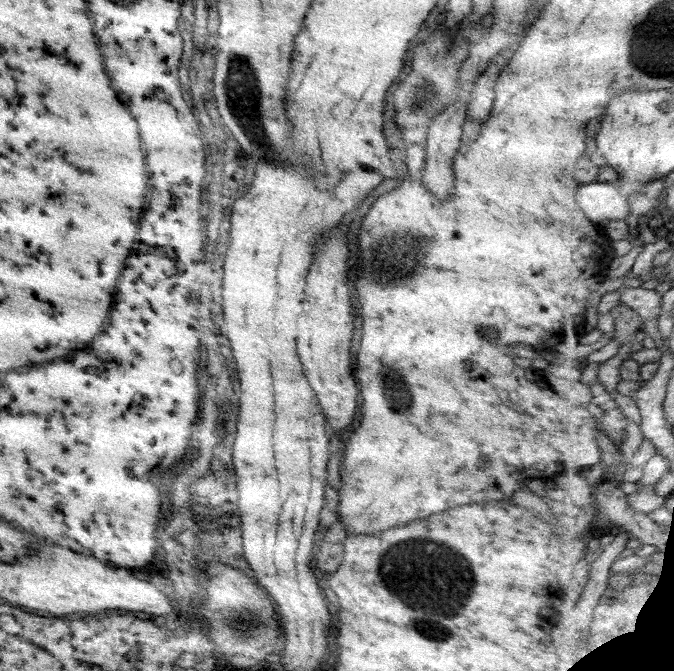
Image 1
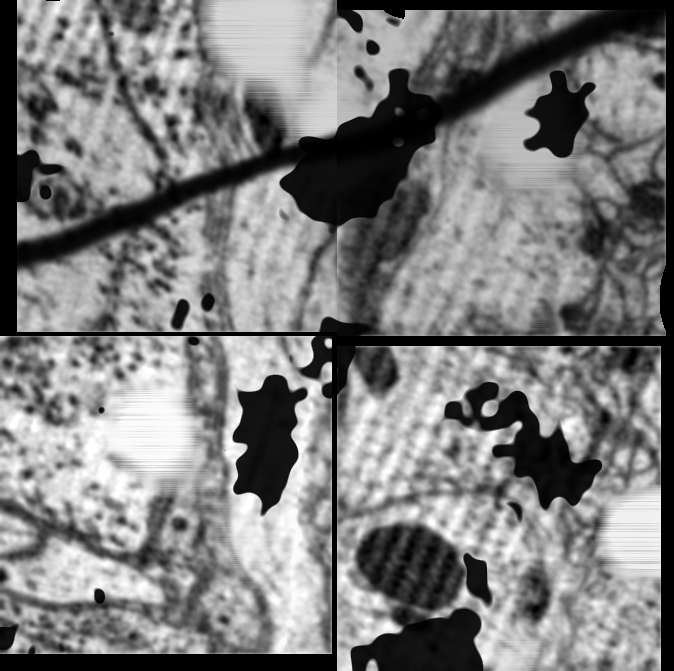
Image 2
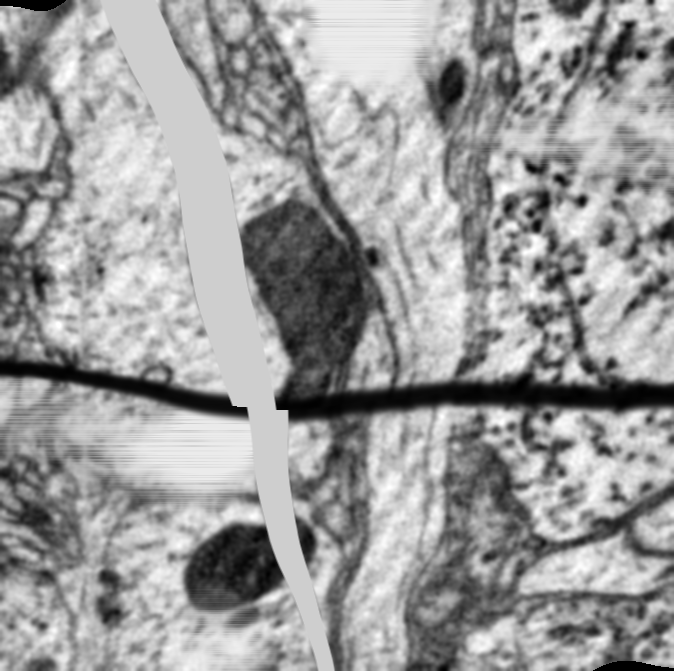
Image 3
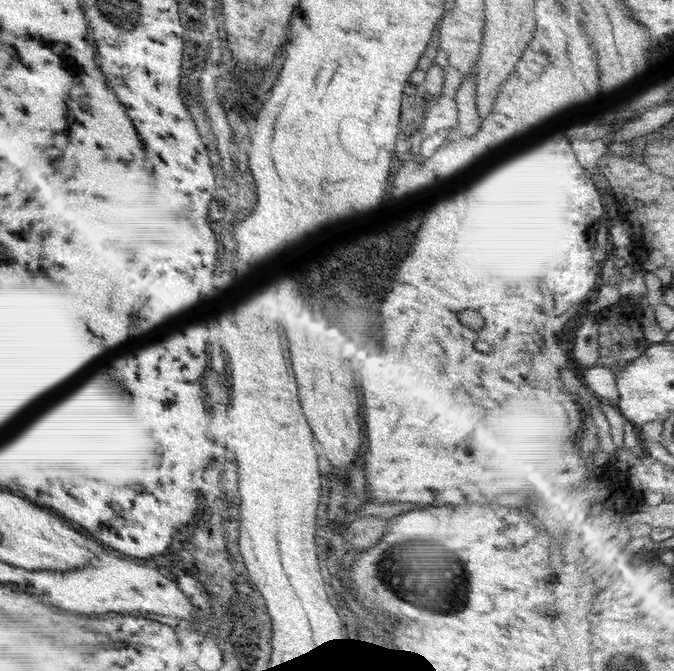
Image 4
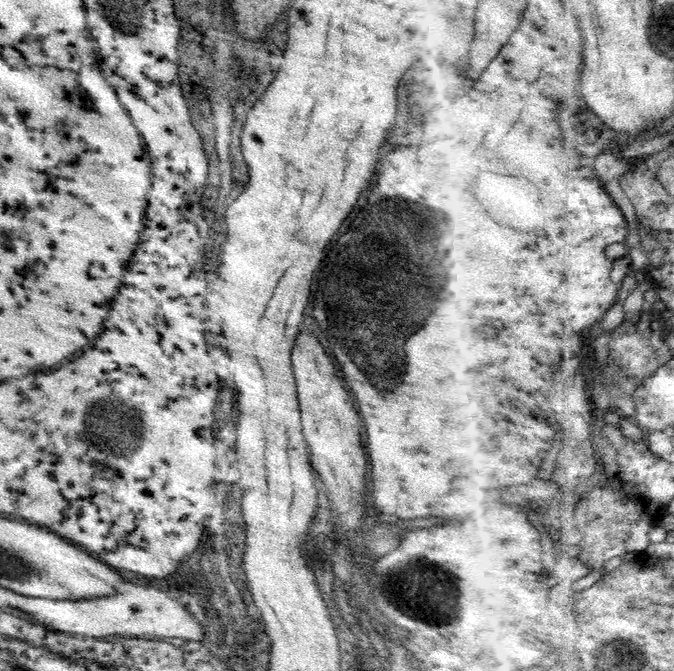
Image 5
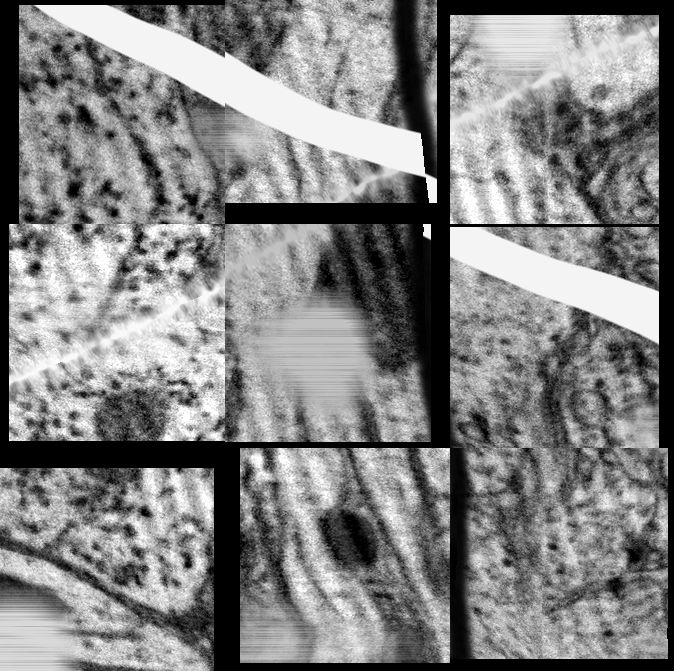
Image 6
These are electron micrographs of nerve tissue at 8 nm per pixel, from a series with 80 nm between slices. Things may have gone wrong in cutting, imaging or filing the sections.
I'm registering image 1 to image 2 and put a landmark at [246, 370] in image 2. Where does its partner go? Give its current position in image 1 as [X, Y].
[259, 388]

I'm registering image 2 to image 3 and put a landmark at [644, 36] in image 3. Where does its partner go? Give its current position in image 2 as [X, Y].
[65, 61]

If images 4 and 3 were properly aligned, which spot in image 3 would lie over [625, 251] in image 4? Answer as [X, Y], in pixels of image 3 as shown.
[5, 302]

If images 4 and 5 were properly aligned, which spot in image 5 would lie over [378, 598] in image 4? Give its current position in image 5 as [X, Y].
[377, 613]

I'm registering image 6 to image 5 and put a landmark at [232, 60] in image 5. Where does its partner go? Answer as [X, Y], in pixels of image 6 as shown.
[227, 14]

